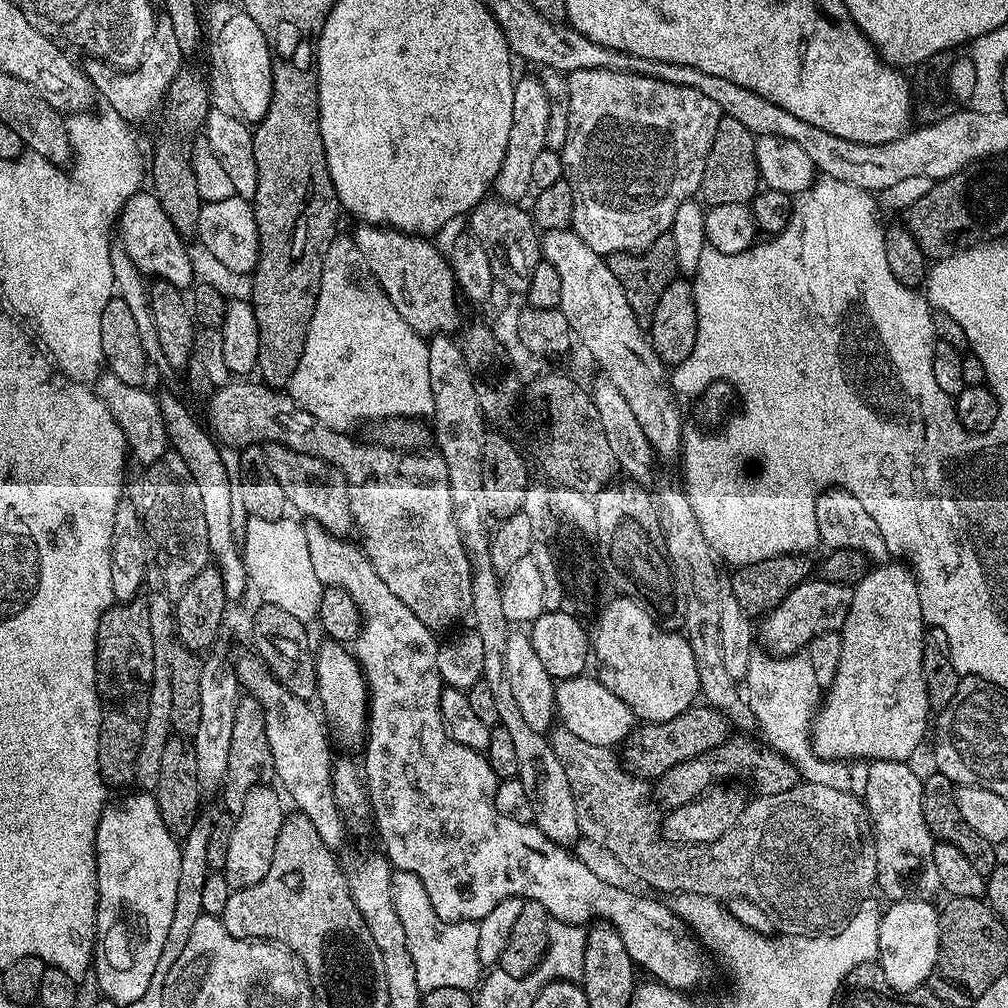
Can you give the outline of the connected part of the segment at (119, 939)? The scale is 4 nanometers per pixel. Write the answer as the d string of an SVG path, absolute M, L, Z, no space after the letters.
M139 796L128 800L128 804L118 806L116 812L108 812L108 820L100 824L100 846L97 850L100 860L97 866L97 884L100 907L96 909L96 947L94 949L94 980L101 988L103 999L112 1000L117 1006L126 1006L130 1002L138 1002L142 994L146 994L146 986L150 986L150 978L154 978L154 966L162 958L162 946L166 946L166 934L170 934L170 921L174 919L174 902L178 899L178 883L176 882L176 848L172 848L172 839L164 836L164 827L160 816L156 816L156 804L148 800L148 796Z

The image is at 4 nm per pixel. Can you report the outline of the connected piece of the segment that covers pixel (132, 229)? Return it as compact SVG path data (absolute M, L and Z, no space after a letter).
M148 190L133 192L124 201L123 208L120 209L118 217L118 230L120 226L120 244L119 247L130 258L130 262L134 262L134 266L138 268L140 273L146 278L155 278L165 280L181 290L188 290L193 287L192 280L192 256L188 253L185 237L178 234L178 230L174 230L174 222L170 222L170 218L166 218L166 210L162 210L162 206L158 202L158 198Z

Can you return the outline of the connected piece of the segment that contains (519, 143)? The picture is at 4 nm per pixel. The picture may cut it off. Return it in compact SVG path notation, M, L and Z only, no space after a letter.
M539 75L524 76L521 80L519 77L514 83L514 114L510 121L510 139L506 141L506 158L502 158L494 185L495 195L499 199L520 202L524 195L527 197L533 191L533 161L548 148L546 125L549 123L550 100L546 98L546 86L542 86Z

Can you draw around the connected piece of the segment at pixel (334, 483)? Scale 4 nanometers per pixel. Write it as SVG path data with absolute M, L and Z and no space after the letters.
M275 442L265 447L264 453L266 463L270 465L274 478L278 478L278 483L282 485L282 491L286 494L289 505L293 509L297 508L301 512L299 513L301 517L318 521L333 536L347 537L348 531L353 531L350 485L333 464L328 464L317 456L305 456L302 452L287 448L285 444Z

